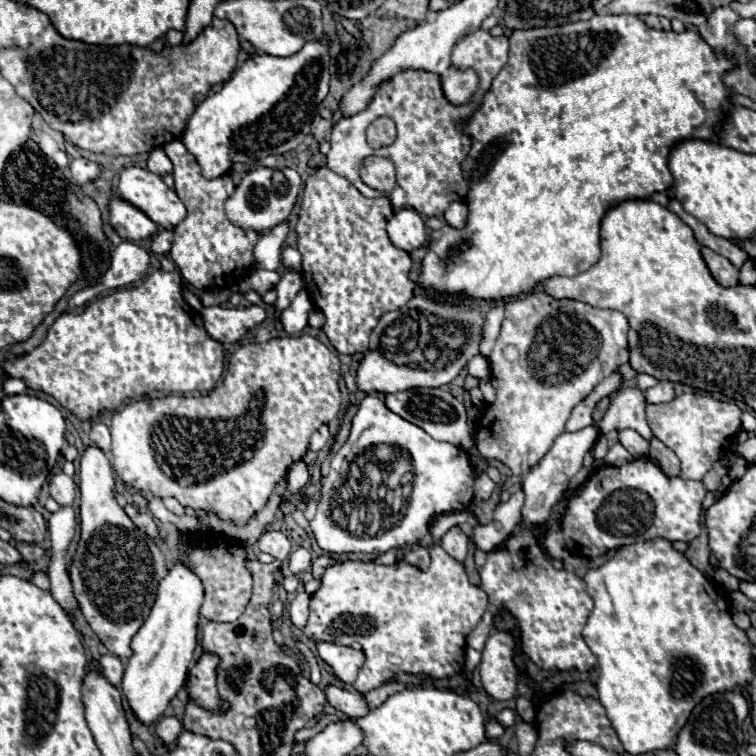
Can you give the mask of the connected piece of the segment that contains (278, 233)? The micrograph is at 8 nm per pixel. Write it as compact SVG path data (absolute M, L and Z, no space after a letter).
M284 221L280 225L276 225L270 233L262 235L254 247L254 265L260 269L278 271L280 249L282 249L282 243L286 241L288 233L290 233L290 227L288 227L288 221Z

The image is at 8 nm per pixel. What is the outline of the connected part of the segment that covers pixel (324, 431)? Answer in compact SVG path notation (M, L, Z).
M322 425L312 437L310 437L310 451L322 451L326 445L328 445L328 439L330 439L330 433L328 433L328 427Z

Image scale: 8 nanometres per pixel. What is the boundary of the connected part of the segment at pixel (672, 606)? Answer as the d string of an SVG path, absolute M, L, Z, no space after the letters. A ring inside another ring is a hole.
M654 539L654 541L646 541L646 543L620 547L616 551L616 555L610 561L606 561L602 567L590 569L588 575L584 577L584 581L586 581L586 587L588 587L588 593L594 599L594 609L588 617L588 623L582 631L582 637L584 637L586 645L592 649L592 653L598 657L598 669L600 669L600 677L596 681L598 699L604 705L606 715L608 715L612 727L616 729L618 739L622 741L624 751L628 755L642 755L642 753L648 753L648 751L674 749L676 735L682 731L684 723L688 721L688 715L692 713L694 705L702 697L710 695L710 693L716 693L718 689L728 691L728 689L734 689L736 685L744 687L752 681L752 675L754 675L752 673L752 647L750 647L750 641L748 641L746 633L734 625L734 621L728 613L728 601L726 601L726 595L722 593L722 587L718 587L718 585L714 587L714 583L708 581L696 567L692 567L690 561L682 553L672 549L670 541Z

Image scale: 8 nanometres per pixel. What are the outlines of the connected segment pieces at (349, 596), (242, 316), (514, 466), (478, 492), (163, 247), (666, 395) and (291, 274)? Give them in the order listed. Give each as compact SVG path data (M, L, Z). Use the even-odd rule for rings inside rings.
M440 545L430 549L428 569L410 565L400 557L394 565L380 565L366 559L344 559L326 567L320 589L310 597L310 617L304 627L306 637L312 641L330 641L338 645L360 643L365 663L360 669L354 689L368 693L392 681L398 673L428 675L434 679L448 679L464 669L466 637L486 611L488 595L468 581L464 567L454 561Z
M250 305L246 309L204 307L200 313L206 331L220 343L240 341L256 323L262 323L266 319L266 311L256 305Z
M536 291L536 293L528 293L528 295L520 295L520 297L512 297L512 299L506 299L506 319L502 321L502 329L500 329L500 335L494 343L494 349L490 353L490 379L492 379L492 387L496 391L496 399L492 405L488 405L488 409L484 411L482 419L480 419L480 427L476 431L476 447L480 451L482 457L486 459L498 459L502 461L506 467L510 467L512 475L516 477L524 477L546 453L548 449L552 447L554 439L558 435L564 433L564 425L570 417L570 411L574 409L574 405L578 405L582 399L586 399L592 389L604 381L610 373L618 371L620 365L628 363L628 341L626 341L626 333L628 333L628 321L626 317L620 313L620 311L612 311L612 309L596 309L596 307L590 307L586 303L578 303L578 301L556 301L552 297L548 297L546 293L542 291Z
M482 473L482 475L476 477L474 497L478 497L478 499L490 499L490 495L492 495L494 489L496 489L496 483L486 473Z
M168 229L160 231L160 233L152 239L152 245L150 245L152 253L156 253L156 255L168 253L170 247L172 247L172 231L168 231Z
M658 383L652 389L644 391L646 403L648 405L656 405L656 403L666 403L674 399L674 383Z
M286 269L282 275L280 275L280 283L276 285L276 291L278 291L278 299L274 303L274 309L276 309L276 317L280 315L282 309L286 309L292 299L304 289L304 279L302 279L302 273L300 271L290 271Z

